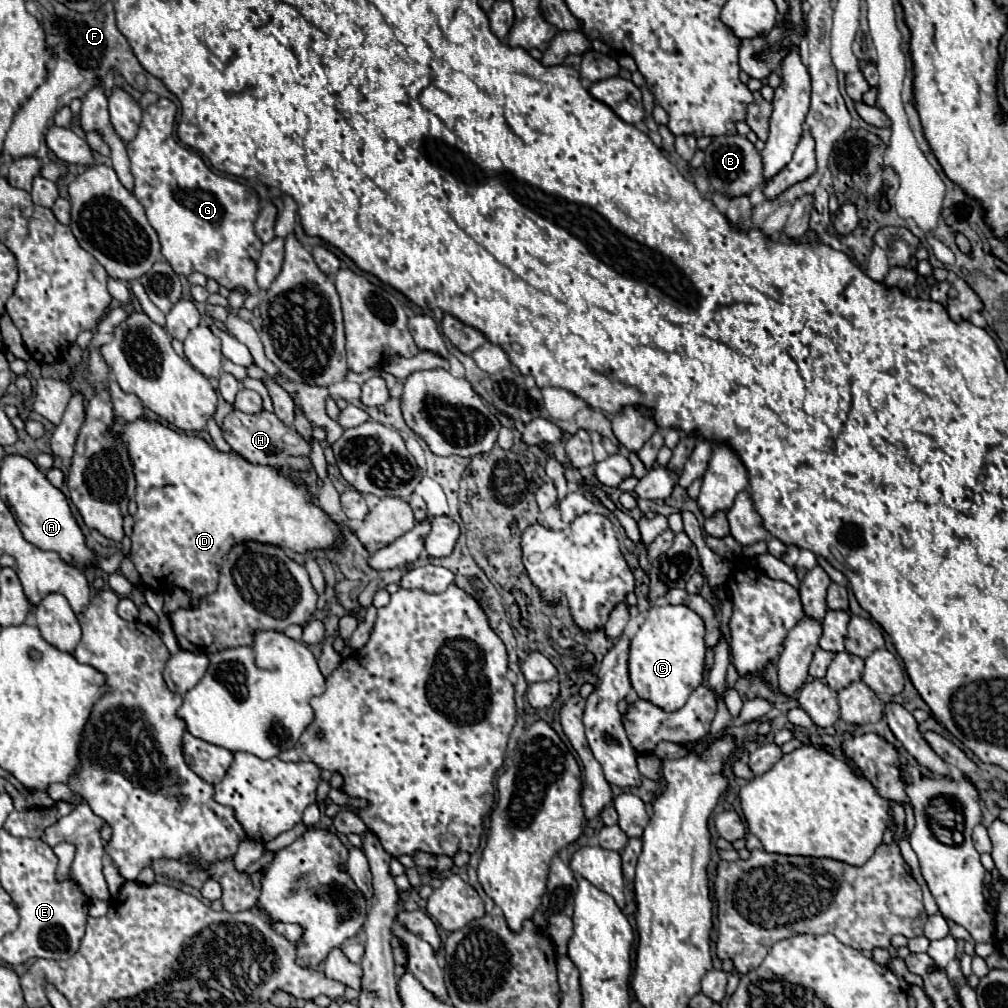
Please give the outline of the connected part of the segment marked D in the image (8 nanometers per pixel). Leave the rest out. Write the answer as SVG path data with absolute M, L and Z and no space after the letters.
M117 419L115 431L123 433L123 439L129 443L135 465L137 513L133 515L135 529L131 535L129 559L135 563L145 587L155 589L155 581L159 581L159 585L175 585L193 597L203 597L217 589L221 557L233 543L251 539L305 553L333 547L339 539L339 529L333 519L311 505L311 499L301 485L283 477L283 473L275 473L275 469L251 465L235 453L221 453L199 437L177 433L155 421L139 419L135 423L125 423L123 419Z

